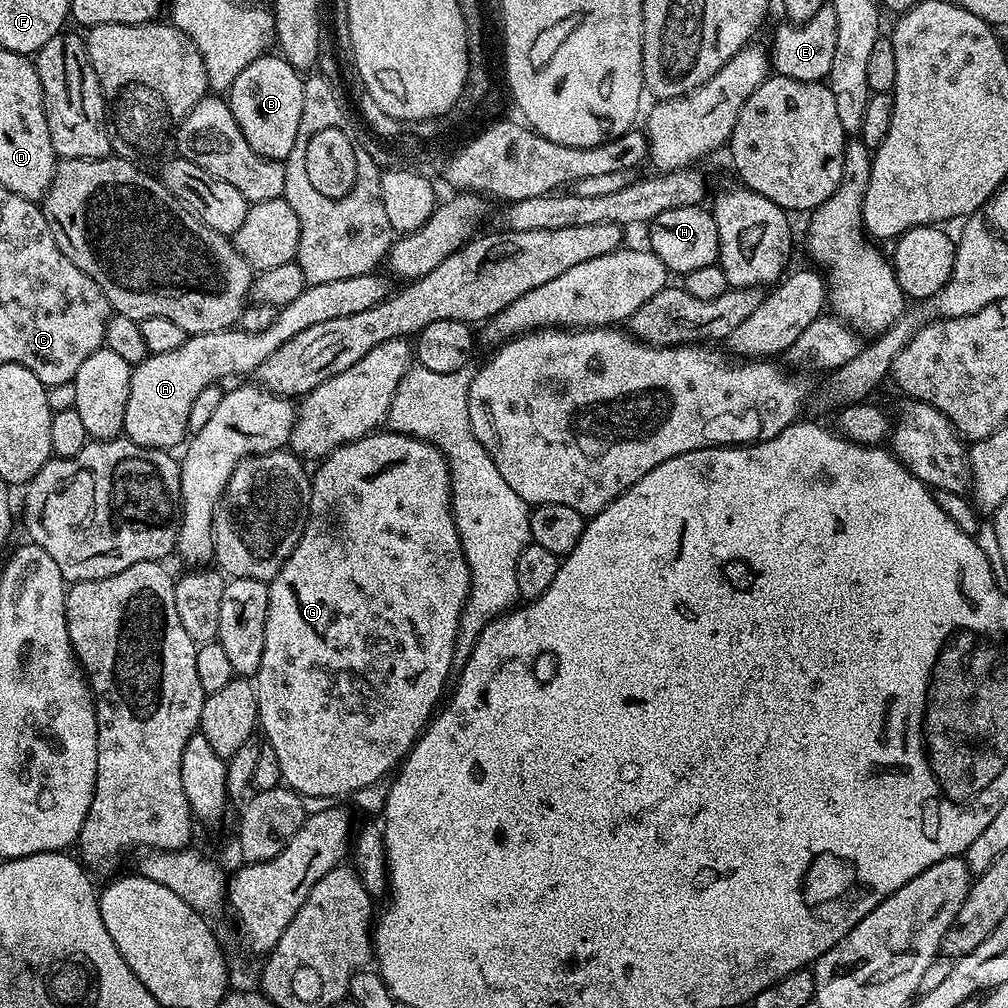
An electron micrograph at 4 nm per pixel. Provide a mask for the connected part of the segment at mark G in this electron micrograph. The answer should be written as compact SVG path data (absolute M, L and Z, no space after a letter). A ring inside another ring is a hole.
M377 430L367 436L363 436L361 440L355 440L349 444L343 444L340 448L335 448L329 456L325 456L319 461L318 467L320 469L314 472L314 475L311 477L312 490L308 493L308 518L304 522L302 538L298 542L298 546L294 546L290 558L286 558L282 570L278 570L276 577L268 584L268 609L266 610L264 649L262 650L262 662L258 666L254 677L256 715L258 717L259 731L261 733L264 731L264 736L268 739L265 740L267 747L272 748L274 754L278 754L280 779L287 787L291 788L294 792L299 792L301 797L304 798L309 798L308 796L351 797L358 790L370 786L370 782L385 779L389 775L389 772L407 756L413 744L416 743L416 737L424 731L430 717L437 711L438 705L445 695L444 683L448 680L448 674L452 666L452 656L454 657L456 652L456 638L460 635L460 615L464 609L464 603L468 601L468 591L472 585L472 579L470 578L470 570L464 557L462 544L458 538L456 523L452 517L452 482L448 475L448 461L445 453L441 452L435 444L427 444L425 440L419 440L416 436L404 436L400 432Z

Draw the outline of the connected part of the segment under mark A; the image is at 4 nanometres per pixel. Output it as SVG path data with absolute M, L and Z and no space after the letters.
M380 275L338 278L334 282L307 285L298 298L277 311L274 322L270 322L266 330L225 330L201 336L189 335L178 350L148 355L132 369L123 435L143 448L172 450L175 444L183 445L189 435L190 406L194 406L194 398L198 398L206 386L223 381L223 376L232 376L235 372L255 373L256 368L266 362L274 350L278 350L278 346L290 342L294 334L302 334L302 330L318 326L318 322L346 318L346 314L362 314L362 310L378 306L378 302L390 295L389 277Z

